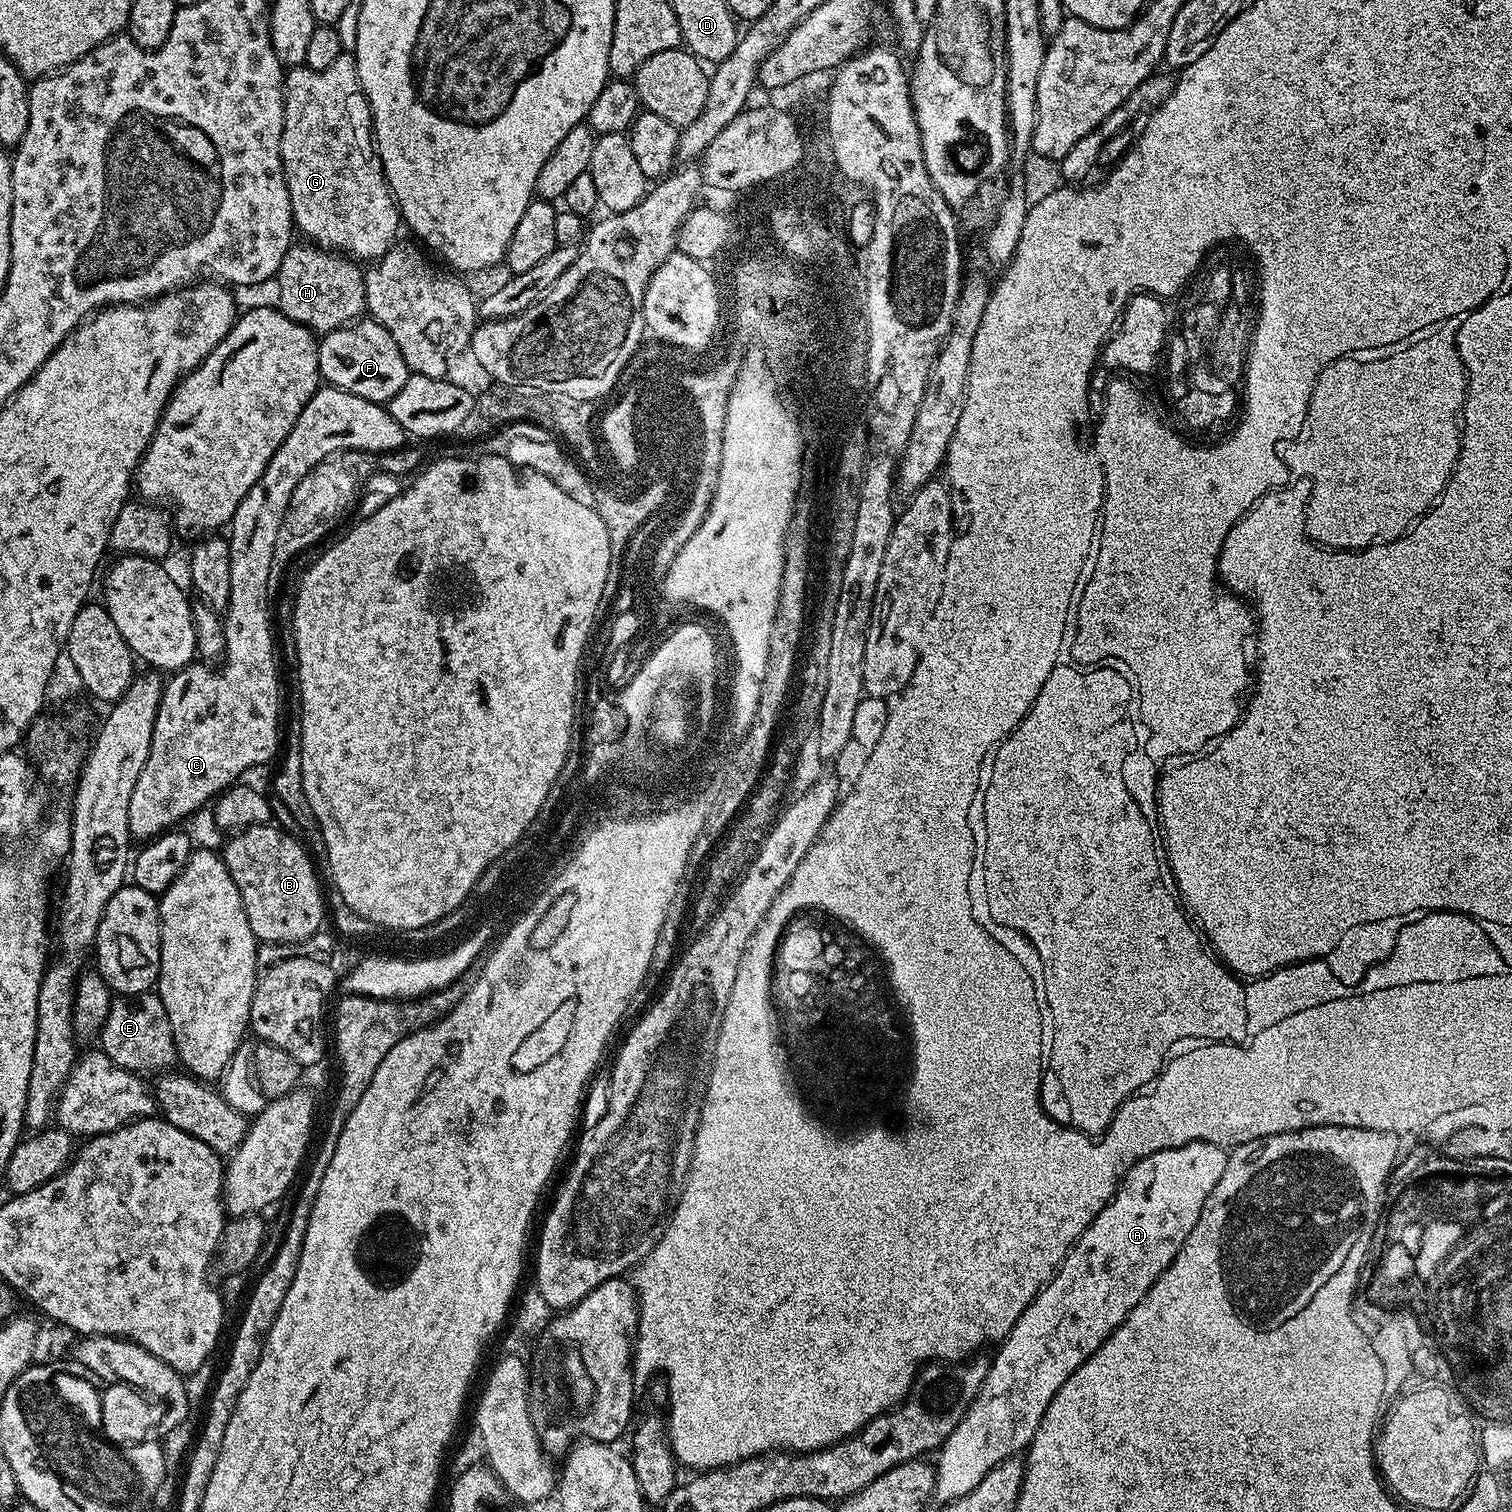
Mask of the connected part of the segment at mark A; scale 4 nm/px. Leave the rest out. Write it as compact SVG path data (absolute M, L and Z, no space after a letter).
M1191 1140L1186 1146L1158 1150L1158 1154L1150 1154L1130 1166L1128 1173L1120 1179L1112 1201L1100 1211L1094 1222L1090 1222L1090 1226L1086 1226L1052 1279L1041 1288L1030 1306L1022 1310L1008 1337L1000 1341L976 1401L935 1453L934 1500L937 1505L970 1494L970 1490L990 1474L990 1470L1004 1460L1019 1457L1027 1449L1042 1422L1042 1414L1046 1414L1046 1406L1050 1406L1054 1394L1062 1390L1062 1382L1066 1382L1066 1378L1070 1378L1070 1374L1074 1374L1074 1370L1078 1370L1078 1366L1082 1366L1082 1362L1086 1362L1086 1358L1090 1358L1090 1354L1094 1354L1094 1350L1114 1334L1130 1310L1142 1302L1166 1266L1174 1262L1190 1230L1194 1230L1194 1222L1198 1222L1198 1214L1202 1214L1210 1190L1218 1186L1218 1178L1222 1178L1228 1158L1229 1153L1217 1144Z

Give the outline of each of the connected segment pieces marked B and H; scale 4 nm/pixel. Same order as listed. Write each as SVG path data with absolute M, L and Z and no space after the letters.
M271 823L255 824L243 832L231 835L227 840L229 841L225 848L222 848L224 865L234 879L234 884L238 886L247 922L257 941L269 944L295 944L315 936L323 927L323 920L326 920L326 898L324 900L322 896L320 882L305 845L297 837L292 838Z
M296 242L286 250L286 256L282 258L282 266L274 277L274 285L280 291L278 307L286 318L306 326L314 333L323 334L333 332L353 323L365 315L366 290L364 289L364 272L357 261L338 252L326 248L317 248L311 242Z

